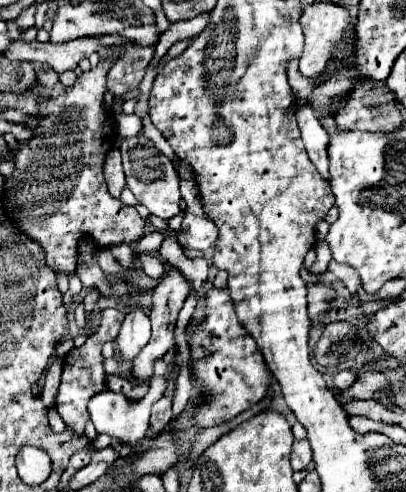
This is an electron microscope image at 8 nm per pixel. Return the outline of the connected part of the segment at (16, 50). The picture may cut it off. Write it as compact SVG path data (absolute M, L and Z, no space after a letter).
M80 38L80 40L70 40L62 44L54 42L12 42L4 56L8 60L30 60L30 62L46 62L50 64L56 72L66 72L74 70L82 58L88 58L100 48L100 38Z

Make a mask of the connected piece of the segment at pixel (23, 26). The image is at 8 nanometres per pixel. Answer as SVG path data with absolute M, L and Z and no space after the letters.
M30 6L28 10L22 10L20 16L14 20L18 32L26 32L28 28L32 28L32 26L34 26L34 16L36 16L36 8Z

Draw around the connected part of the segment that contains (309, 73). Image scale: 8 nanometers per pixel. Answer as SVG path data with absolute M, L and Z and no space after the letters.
M314 2L300 8L300 22L306 36L306 46L300 56L300 74L306 78L316 78L316 74L322 74L322 70L332 60L334 48L344 40L344 34L350 28L350 14L346 8L332 2Z

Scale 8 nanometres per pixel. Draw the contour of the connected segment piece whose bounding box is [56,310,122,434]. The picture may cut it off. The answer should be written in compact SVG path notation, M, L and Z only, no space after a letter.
M106 310L106 326L96 326L94 334L86 340L86 344L82 348L74 348L70 350L70 354L64 358L64 372L62 372L62 384L56 396L56 410L62 416L62 420L66 422L68 428L76 428L76 434L84 432L84 424L88 422L88 412L86 412L86 404L88 400L98 392L106 388L106 372L102 366L102 346L108 340L114 340L118 336L122 324L122 314L118 310Z

